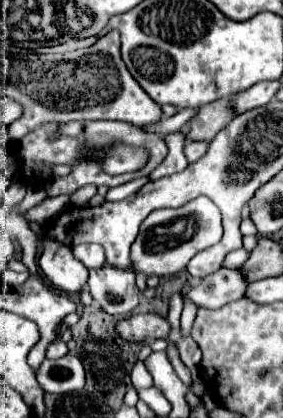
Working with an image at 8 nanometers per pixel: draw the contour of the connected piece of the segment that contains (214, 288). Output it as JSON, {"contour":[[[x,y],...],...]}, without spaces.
{"contour":[[[219,269],[209,277],[203,277],[197,285],[187,291],[187,299],[203,309],[219,309],[229,301],[243,297],[247,281],[237,269]]]}

